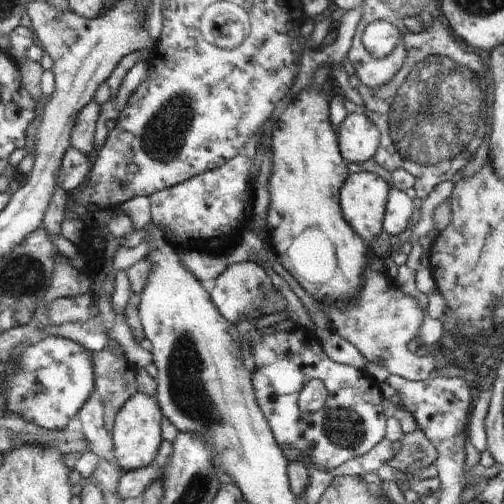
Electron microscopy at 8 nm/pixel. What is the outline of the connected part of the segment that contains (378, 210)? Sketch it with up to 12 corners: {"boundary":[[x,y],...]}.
{"boundary":[[369,171],[349,173],[339,201],[366,244],[383,230],[391,186]]}

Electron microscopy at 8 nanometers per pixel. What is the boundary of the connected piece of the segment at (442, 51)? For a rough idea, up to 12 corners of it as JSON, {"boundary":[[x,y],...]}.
{"boundary":[[442,16],[403,36],[390,82],[361,84],[416,197],[484,142],[484,59]]}

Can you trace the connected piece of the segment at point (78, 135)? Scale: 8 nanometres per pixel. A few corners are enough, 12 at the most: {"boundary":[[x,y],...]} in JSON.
{"boundary":[[92,99],[79,113],[71,146],[95,152],[94,133],[101,107]]}

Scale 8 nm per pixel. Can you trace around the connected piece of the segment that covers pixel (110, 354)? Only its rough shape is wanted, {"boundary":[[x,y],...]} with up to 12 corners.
{"boundary":[[120,346],[93,354],[94,394],[112,432],[137,391],[136,368]]}

